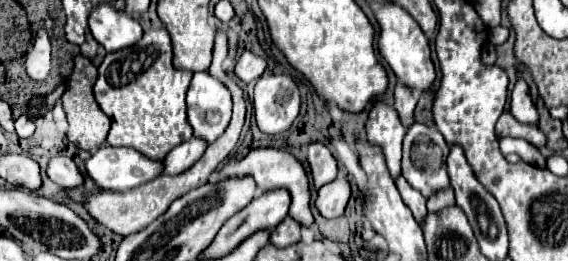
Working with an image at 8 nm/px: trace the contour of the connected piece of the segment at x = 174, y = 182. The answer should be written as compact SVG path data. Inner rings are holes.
M233 116L227 130L205 150L205 154L185 172L177 174L177 176L159 176L147 184L141 184L129 192L97 192L97 194L87 194L85 198L85 208L89 212L89 216L103 224L105 228L109 228L111 232L115 234L121 234L121 236L129 236L129 234L135 234L139 230L143 230L149 222L153 222L155 218L159 218L161 214L167 212L167 208L171 206L171 202L175 198L181 198L183 194L187 194L189 190L193 188L199 188L201 184L205 184L211 176L211 172L231 154L231 150L235 148L237 140L239 140L239 134L241 134L241 128L243 128L243 122L245 122L245 116Z

